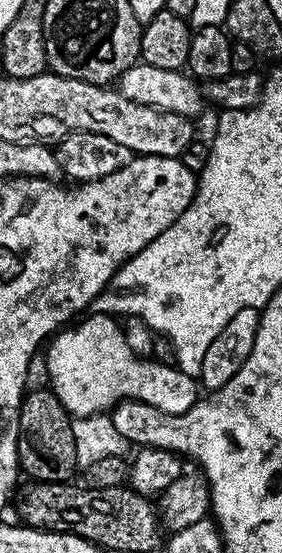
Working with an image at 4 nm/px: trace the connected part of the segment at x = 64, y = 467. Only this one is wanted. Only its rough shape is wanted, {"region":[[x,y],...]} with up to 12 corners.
{"region":[[54,390],[19,406],[19,466],[44,483],[76,478],[72,416]]}

